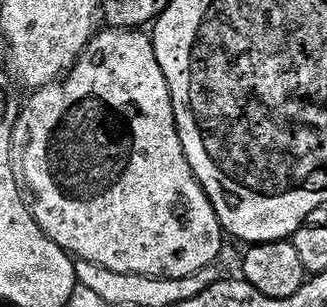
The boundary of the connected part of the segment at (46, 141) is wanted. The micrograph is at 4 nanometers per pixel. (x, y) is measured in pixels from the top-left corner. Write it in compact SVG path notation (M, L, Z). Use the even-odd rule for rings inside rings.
M110 28L98 32L63 79L36 90L32 96L29 106L21 113L21 125L25 128L25 150L21 153L19 177L23 182L23 193L30 211L33 212L35 223L39 223L42 231L64 253L82 261L99 263L111 271L134 273L144 277L190 277L208 270L208 265L221 253L221 220L217 218L211 199L205 194L205 189L199 183L183 151L167 79L163 75L163 67L159 67L159 59L155 59L153 38L148 32Z

